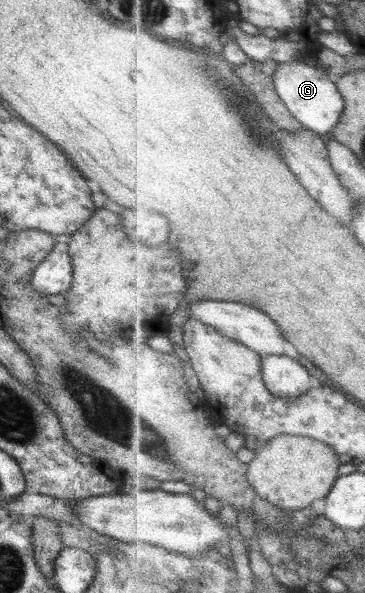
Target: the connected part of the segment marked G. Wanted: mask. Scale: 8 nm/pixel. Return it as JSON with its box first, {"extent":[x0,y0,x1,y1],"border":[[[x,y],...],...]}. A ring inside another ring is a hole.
{"extent":[275,61,348,137],"border":[[[283,61],[279,63],[275,79],[281,98],[295,117],[305,125],[305,128],[331,137],[348,109],[348,102],[341,93],[336,78],[318,65],[311,66],[301,61]]]}

